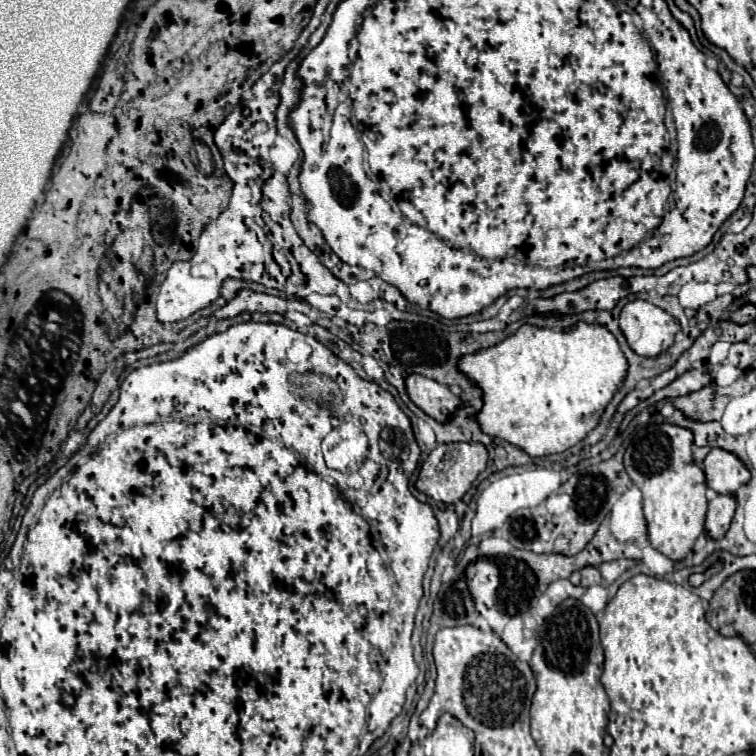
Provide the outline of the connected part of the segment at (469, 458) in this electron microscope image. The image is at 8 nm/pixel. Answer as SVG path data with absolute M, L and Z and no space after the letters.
M456 442L456 444L438 444L428 458L424 460L424 464L420 466L420 474L416 480L416 488L424 494L428 494L434 500L452 504L456 500L460 500L472 486L472 482L478 478L478 474L486 468L488 462L488 452L484 448L484 444L472 442Z

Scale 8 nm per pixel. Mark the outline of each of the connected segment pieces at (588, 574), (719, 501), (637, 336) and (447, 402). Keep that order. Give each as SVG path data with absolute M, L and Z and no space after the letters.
M588 566L588 568L582 568L580 574L582 574L582 582L580 582L580 584L582 584L584 588L594 586L594 584L600 584L600 572L598 572L598 568Z
M720 494L714 500L710 500L708 514L706 514L706 524L704 524L706 534L714 540L722 538L730 528L730 522L734 518L734 510L736 510L736 500L732 496L722 496Z
M632 300L622 308L620 328L636 354L658 356L674 344L680 322L646 300Z
M420 374L408 376L406 390L410 400L436 422L448 422L462 404L462 400L452 394L448 386Z

